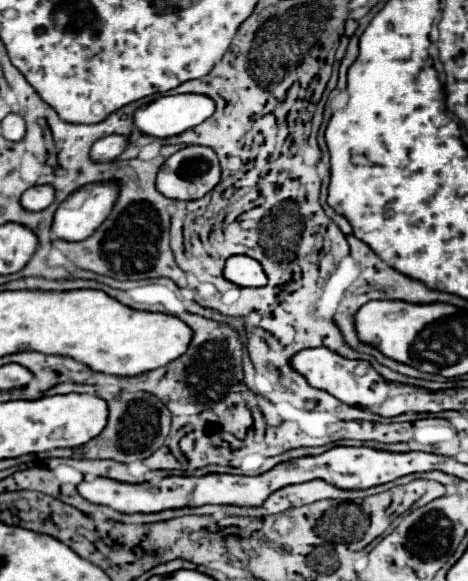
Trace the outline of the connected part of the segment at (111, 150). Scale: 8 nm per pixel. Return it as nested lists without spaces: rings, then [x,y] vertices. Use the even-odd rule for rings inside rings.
[[[106,135],[102,139],[98,139],[92,149],[90,149],[90,159],[96,163],[106,163],[106,161],[114,161],[124,149],[126,149],[126,137],[122,135]]]

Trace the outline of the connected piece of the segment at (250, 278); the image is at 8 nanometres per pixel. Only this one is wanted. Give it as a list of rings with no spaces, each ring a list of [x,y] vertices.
[[[232,255],[224,265],[224,277],[238,287],[264,287],[268,281],[260,263],[246,255]]]

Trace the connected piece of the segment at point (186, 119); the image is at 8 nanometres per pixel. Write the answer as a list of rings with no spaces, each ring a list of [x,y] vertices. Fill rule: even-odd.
[[[164,95],[134,111],[134,127],[142,135],[168,139],[200,125],[214,109],[206,95]]]

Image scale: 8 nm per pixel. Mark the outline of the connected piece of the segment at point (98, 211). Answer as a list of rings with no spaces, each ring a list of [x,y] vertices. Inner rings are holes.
[[[92,183],[74,191],[54,213],[52,231],[64,241],[88,239],[110,215],[116,201],[116,183]]]

